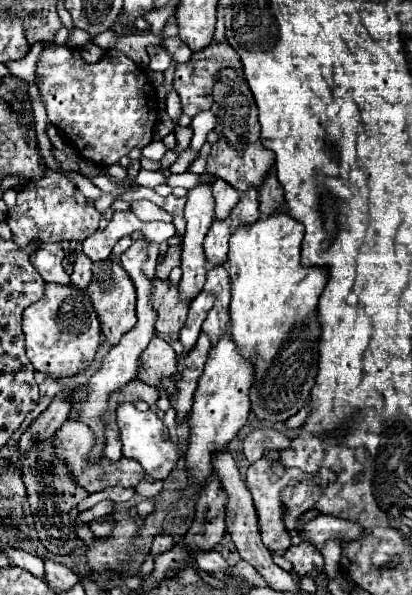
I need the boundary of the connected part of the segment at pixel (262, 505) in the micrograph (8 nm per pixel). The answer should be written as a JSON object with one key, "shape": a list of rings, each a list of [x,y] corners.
{"shape":[[[264,457],[260,461],[256,461],[256,463],[250,465],[250,469],[246,473],[246,483],[248,483],[248,489],[252,493],[256,513],[258,513],[260,535],[262,535],[262,541],[264,541],[266,549],[270,549],[270,553],[278,553],[278,555],[282,555],[290,547],[290,533],[286,531],[286,525],[282,521],[282,505],[280,505],[280,491],[288,485],[288,479],[302,479],[302,481],[310,479],[310,481],[316,481],[318,485],[326,485],[326,483],[330,483],[330,481],[336,479],[336,473],[332,473],[328,469],[322,469],[320,475],[310,477],[310,475],[302,473],[300,469],[284,471],[284,467],[278,461],[268,461]]]}

